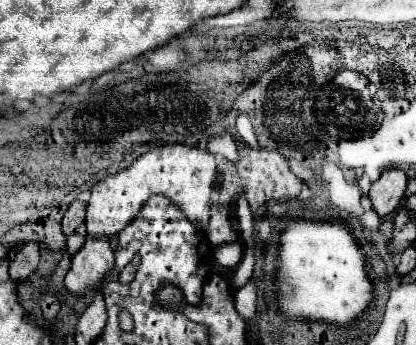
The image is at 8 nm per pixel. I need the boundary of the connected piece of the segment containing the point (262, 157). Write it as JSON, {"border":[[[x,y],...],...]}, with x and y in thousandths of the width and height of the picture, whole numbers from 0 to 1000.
{"border":[[[587,426],[577,432],[577,472],[558,478],[543,461],[524,461],[524,496],[534,513],[529,530],[529,583],[538,594],[538,577],[563,577],[567,565],[587,565],[601,606],[615,612],[625,594],[663,583],[663,588],[683,588],[683,583],[702,583],[702,577],[721,577],[721,554],[731,542],[731,530],[697,496],[692,461],[683,449],[673,449],[668,438],[644,438],[644,432],[606,432],[606,426]]]}

